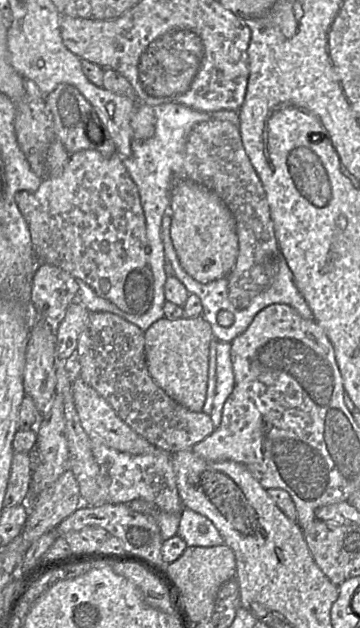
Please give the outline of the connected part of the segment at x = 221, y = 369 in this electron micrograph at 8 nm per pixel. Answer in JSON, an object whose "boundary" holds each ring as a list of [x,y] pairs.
{"boundary":[[[218,342],[216,359],[216,390],[210,418],[214,429],[220,425],[224,403],[231,394],[234,385],[234,371],[228,342]]]}

